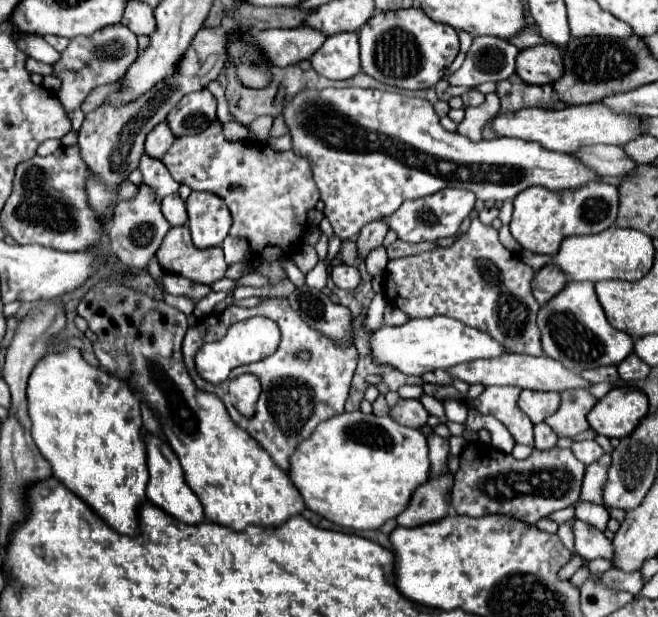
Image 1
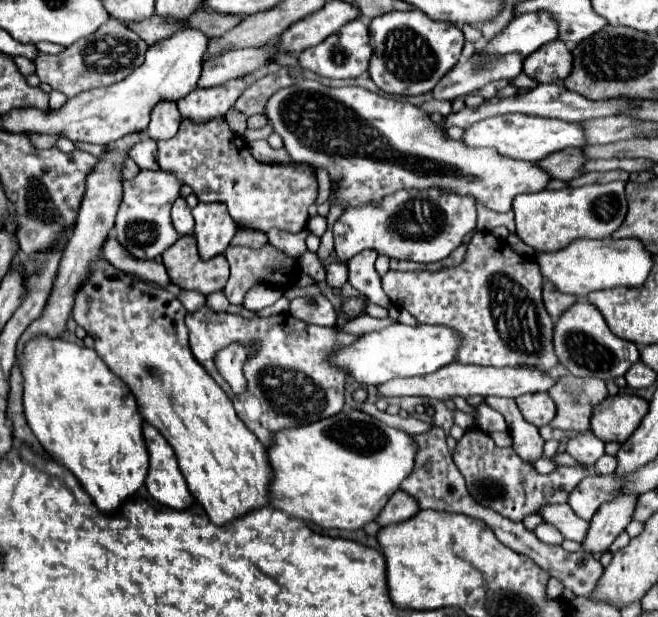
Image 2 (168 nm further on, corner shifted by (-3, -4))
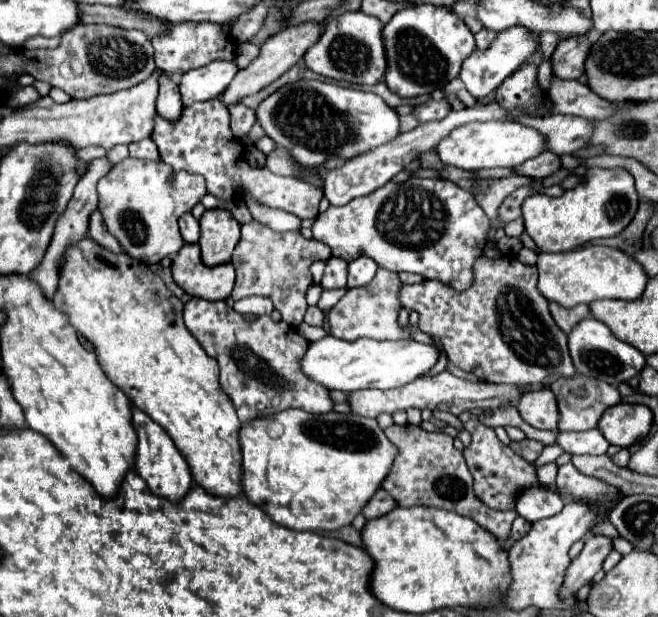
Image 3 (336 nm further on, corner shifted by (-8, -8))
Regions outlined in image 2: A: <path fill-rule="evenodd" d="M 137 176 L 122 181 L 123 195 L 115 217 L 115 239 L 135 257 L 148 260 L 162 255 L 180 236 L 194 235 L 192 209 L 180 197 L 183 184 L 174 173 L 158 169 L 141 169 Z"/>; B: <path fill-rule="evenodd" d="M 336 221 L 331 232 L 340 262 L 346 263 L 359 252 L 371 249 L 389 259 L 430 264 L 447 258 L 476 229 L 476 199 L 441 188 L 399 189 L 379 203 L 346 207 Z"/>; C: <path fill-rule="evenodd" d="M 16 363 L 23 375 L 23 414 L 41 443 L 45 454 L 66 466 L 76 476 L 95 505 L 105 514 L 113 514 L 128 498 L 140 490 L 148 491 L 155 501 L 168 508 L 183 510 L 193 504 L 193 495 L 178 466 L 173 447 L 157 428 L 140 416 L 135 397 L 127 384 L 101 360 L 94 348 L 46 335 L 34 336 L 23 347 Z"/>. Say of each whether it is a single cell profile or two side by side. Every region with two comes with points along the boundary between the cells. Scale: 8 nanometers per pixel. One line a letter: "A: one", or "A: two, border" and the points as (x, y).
A: two, border (180, 197), (169, 211), (172, 226), (180, 235)
B: one
C: two, border (143, 419), (141, 421), (141, 435), (148, 455), (144, 487)

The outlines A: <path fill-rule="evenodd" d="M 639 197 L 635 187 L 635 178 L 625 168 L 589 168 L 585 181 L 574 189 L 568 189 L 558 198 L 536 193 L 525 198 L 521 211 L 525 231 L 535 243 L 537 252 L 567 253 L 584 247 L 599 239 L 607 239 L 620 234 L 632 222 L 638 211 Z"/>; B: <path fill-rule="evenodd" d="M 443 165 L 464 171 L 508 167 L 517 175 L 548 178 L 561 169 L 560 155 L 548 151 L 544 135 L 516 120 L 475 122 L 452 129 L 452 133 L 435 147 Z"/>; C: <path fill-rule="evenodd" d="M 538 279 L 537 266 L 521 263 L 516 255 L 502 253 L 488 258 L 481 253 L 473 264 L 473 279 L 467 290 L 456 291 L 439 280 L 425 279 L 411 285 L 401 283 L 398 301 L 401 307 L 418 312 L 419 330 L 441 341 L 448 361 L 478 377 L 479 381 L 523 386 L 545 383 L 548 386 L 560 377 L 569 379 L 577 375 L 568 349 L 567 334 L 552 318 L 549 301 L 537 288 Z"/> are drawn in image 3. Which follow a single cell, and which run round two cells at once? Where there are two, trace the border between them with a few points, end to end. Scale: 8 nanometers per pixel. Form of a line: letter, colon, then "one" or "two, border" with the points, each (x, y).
A: one
B: two, border (547, 151), (541, 151), (512, 168)
C: one

